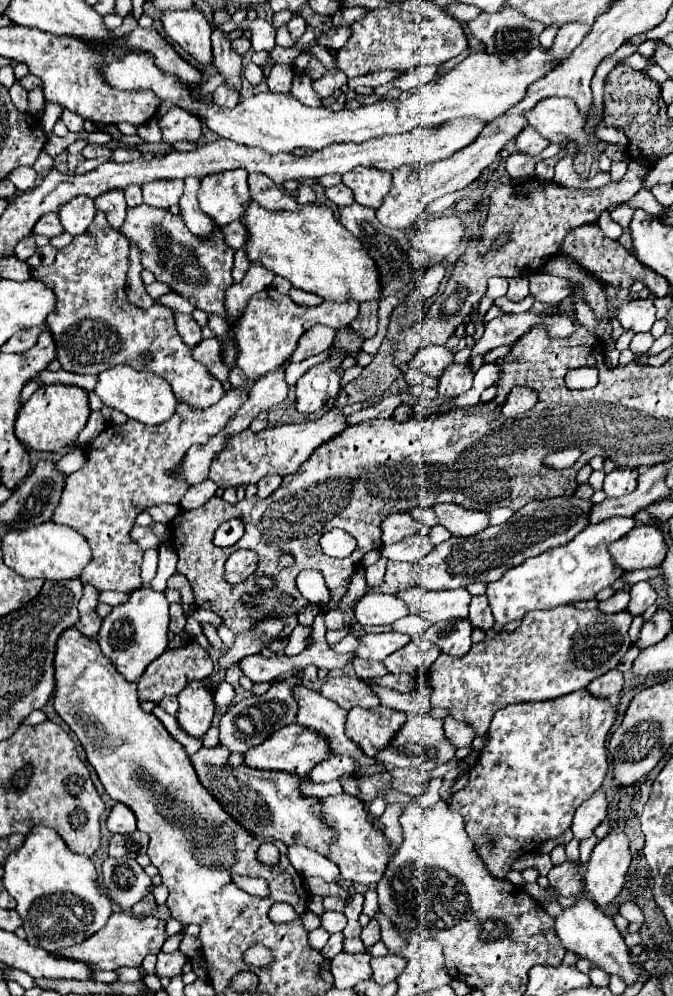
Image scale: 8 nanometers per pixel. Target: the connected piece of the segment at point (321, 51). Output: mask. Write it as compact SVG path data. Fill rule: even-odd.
M314 41L312 43L311 50L327 70L332 70L335 68L336 63L334 61L334 58L327 50L319 46L319 43L317 41Z

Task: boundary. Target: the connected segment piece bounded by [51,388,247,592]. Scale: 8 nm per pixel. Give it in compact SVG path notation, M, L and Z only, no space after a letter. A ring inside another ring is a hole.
M231 388L207 410L187 410L187 406L177 404L177 412L159 426L143 426L135 420L127 420L125 426L107 424L101 434L83 444L85 464L65 478L67 482L59 506L51 518L55 524L71 526L85 536L93 550L93 560L83 574L83 584L117 592L131 592L143 586L143 550L131 538L137 514L155 504L179 504L189 490L189 484L175 480L175 472L179 470L185 452L193 444L203 444L215 436L215 432L223 430L227 420L245 400L247 390Z

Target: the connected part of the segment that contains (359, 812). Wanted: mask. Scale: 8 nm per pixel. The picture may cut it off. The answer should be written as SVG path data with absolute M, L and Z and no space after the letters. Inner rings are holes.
M345 792L339 796L327 796L327 798L319 798L319 800L321 800L321 816L335 832L335 836L329 844L327 858L331 862L335 862L339 868L337 882L349 880L349 882L359 882L359 884L367 884L367 886L373 882L379 882L387 868L391 848L383 834L379 834L377 830L371 830L369 812L363 806L363 802L359 802L355 796L349 796Z

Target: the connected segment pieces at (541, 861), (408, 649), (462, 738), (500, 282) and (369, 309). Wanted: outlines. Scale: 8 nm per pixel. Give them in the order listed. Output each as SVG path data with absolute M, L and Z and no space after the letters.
M525 854L525 856L517 858L511 868L519 870L519 872L523 872L525 868L537 868L541 876L547 876L549 870L553 868L553 862L551 862L549 854Z
M411 640L407 646L397 650L395 654L389 654L383 664L389 672L405 672L405 674L415 674L423 672L427 674L431 664L437 660L441 650L427 640Z
M447 716L445 734L447 734L447 738L451 738L451 742L455 742L457 748L463 748L463 746L471 746L471 742L475 738L475 728L467 722L459 722L459 720Z
M489 278L487 280L487 296L489 298L499 298L505 296L507 292L507 278Z
M363 302L359 318L351 324L351 328L363 338L373 338L377 332L377 304L379 302Z

